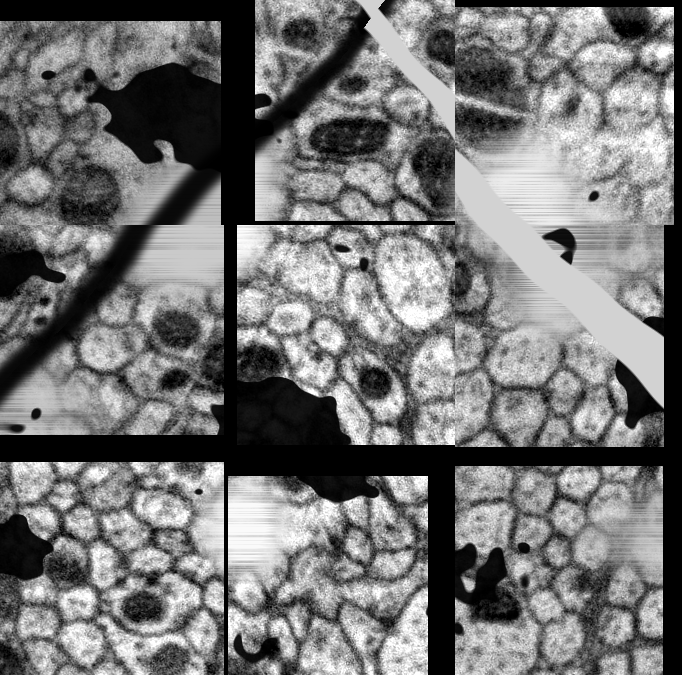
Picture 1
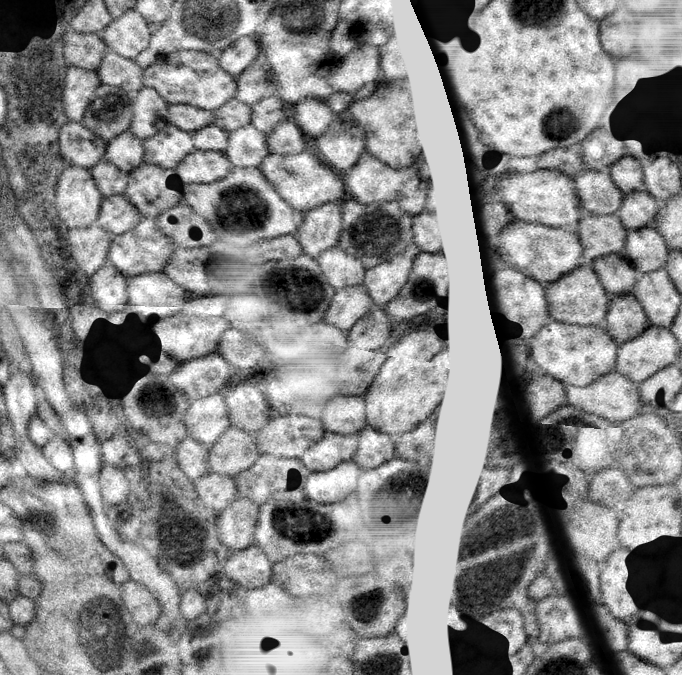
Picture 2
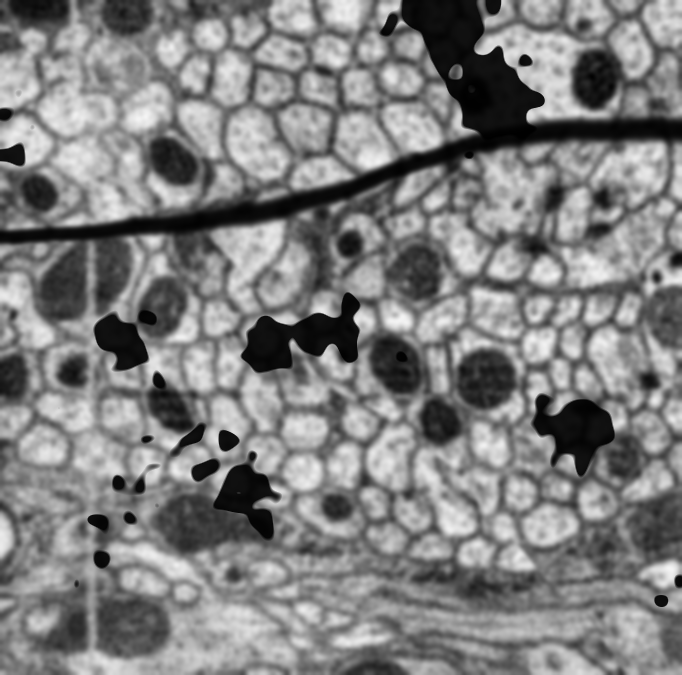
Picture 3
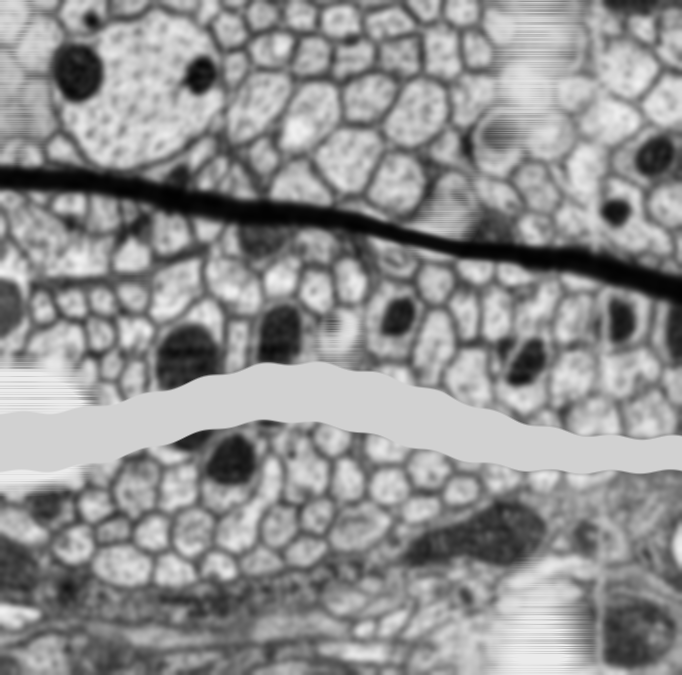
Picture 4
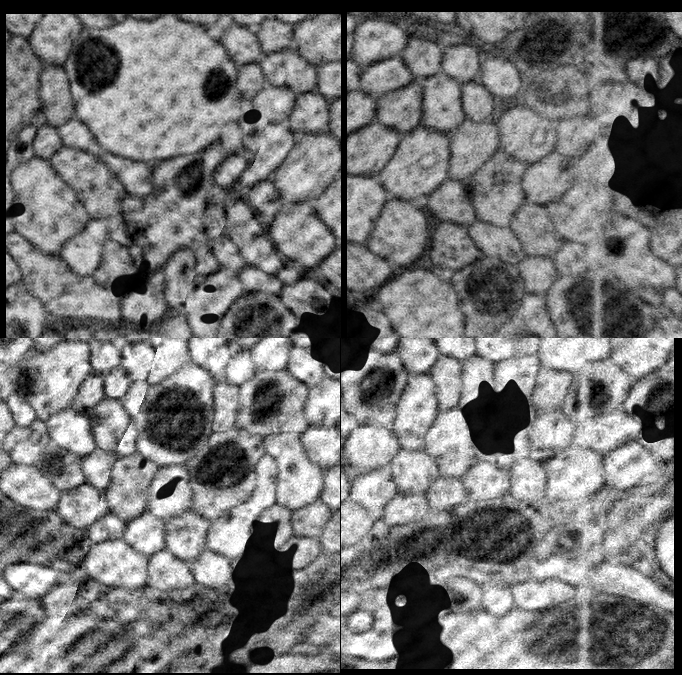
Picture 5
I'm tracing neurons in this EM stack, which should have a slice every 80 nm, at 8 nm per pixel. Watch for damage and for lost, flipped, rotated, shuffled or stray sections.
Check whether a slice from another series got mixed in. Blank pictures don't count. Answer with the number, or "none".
none

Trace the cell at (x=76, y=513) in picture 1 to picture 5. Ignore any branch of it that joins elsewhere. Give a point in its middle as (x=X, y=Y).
(x=99, y=469)

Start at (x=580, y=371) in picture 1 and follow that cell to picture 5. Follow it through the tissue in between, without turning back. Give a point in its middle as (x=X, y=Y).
(x=440, y=110)

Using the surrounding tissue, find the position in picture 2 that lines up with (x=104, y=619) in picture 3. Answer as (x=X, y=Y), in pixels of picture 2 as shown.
(x=120, y=659)

